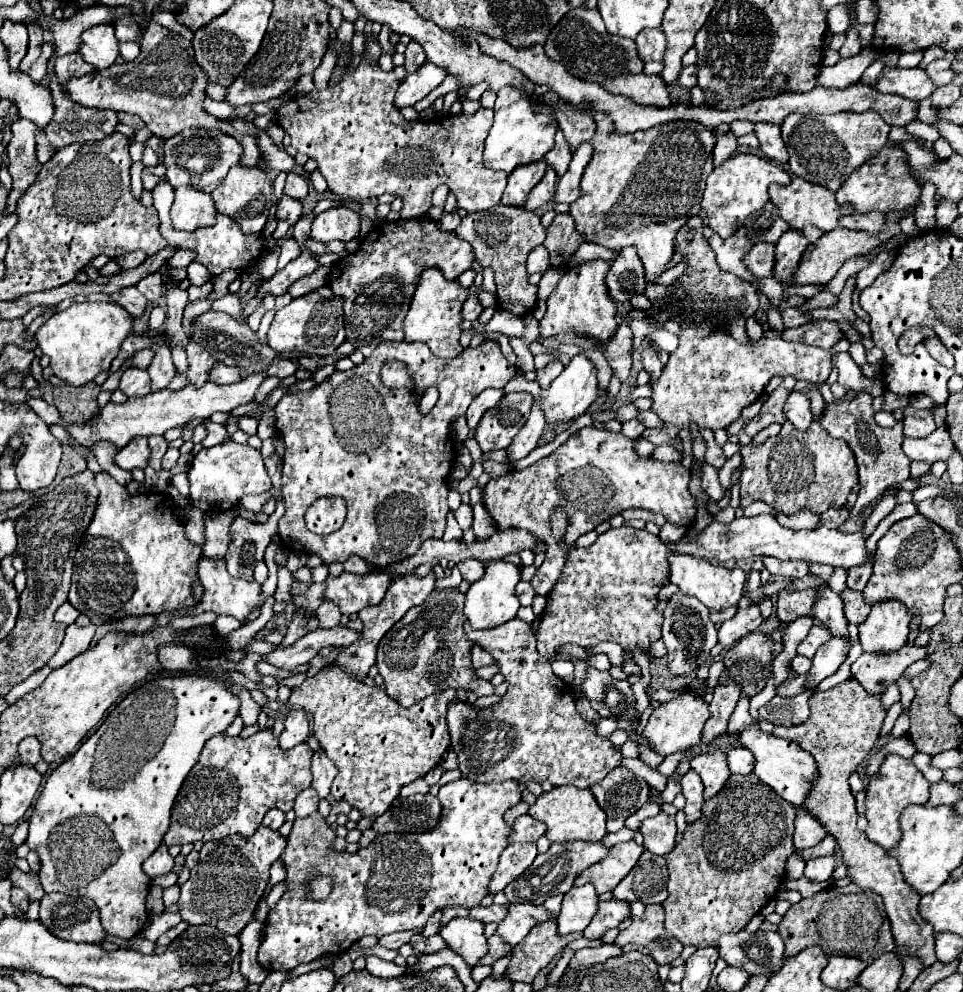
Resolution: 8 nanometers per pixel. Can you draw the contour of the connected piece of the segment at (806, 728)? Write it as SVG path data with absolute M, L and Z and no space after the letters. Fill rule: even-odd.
M849 678L825 694L815 694L811 698L811 716L799 726L775 726L775 736L783 736L789 740L797 740L807 752L813 754L817 762L817 778L813 780L811 790L807 792L803 808L819 820L825 830L837 840L843 862L849 866L849 878L861 886L871 888L883 898L885 912L891 920L893 936L903 952L913 952L913 956L921 956L923 968L931 966L935 958L935 936L933 926L921 920L917 906L919 896L901 880L901 870L897 862L885 856L885 850L879 844L867 840L864 833L857 830L857 810L855 798L849 788L849 776L859 768L859 764L873 752L875 742L879 740L881 726L885 720L885 708L881 706L881 694L869 694L855 678Z

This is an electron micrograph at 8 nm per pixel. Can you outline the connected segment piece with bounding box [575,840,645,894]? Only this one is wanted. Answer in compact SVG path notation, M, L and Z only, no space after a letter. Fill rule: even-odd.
M633 840L613 846L605 860L593 864L575 880L575 886L583 886L583 884L591 882L591 884L595 884L595 890L599 894L611 892L631 872L631 868L637 864L643 850L645 848L635 844Z

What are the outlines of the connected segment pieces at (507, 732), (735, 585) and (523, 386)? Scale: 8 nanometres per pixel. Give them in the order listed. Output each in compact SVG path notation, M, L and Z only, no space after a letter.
M513 618L491 630L473 630L469 622L463 624L467 638L473 644L479 644L483 650L493 654L493 658L501 664L501 674L509 682L509 690L501 702L481 708L477 720L473 720L463 736L463 750L457 756L459 770L463 778L475 782L503 782L503 780L535 780L535 782L551 782L553 786L573 784L577 788L593 786L603 780L613 768L621 766L623 754L621 748L613 746L609 738L601 738L595 730L593 722L587 722L577 710L575 700L569 696L565 682L557 678L551 670L551 660L543 658L535 648L535 636L531 634L531 626Z
M669 554L669 568L671 568L671 582L677 584L681 592L699 598L713 612L721 612L729 606L737 606L737 602L743 596L747 574L741 568L729 570L729 568L713 566L709 560L691 554Z
M577 354L571 358L569 366L565 366L565 370L551 382L551 386L547 390L541 390L537 382L527 382L521 374L517 374L507 386L505 392L531 392L533 396L541 396L543 398L543 412L547 416L547 424L555 426L561 422L571 422L577 416L581 416L599 396L599 382L597 382L597 368L595 364L585 356L585 354Z

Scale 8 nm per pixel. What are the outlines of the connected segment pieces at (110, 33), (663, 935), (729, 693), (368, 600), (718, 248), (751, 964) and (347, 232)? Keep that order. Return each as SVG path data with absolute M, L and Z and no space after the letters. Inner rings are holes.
M99 24L85 30L81 40L79 54L97 70L109 68L119 56L119 42L115 40L115 28L111 24Z
M657 904L647 906L645 914L639 918L633 918L633 924L627 930L621 930L615 944L639 944L645 946L651 956L657 960L659 966L671 964L675 958L679 958L683 944L671 936L671 932L663 926L663 908Z
M725 668L723 674L727 674L729 680L725 684L717 684L713 690L713 702L709 704L711 718L705 722L701 742L711 742L715 736L719 736L727 730L729 716L733 714L733 710L741 698L741 686L731 678L731 672Z
M343 572L337 578L327 580L325 598L337 602L343 614L355 614L367 606L379 604L389 588L389 576L369 572L363 576Z
M739 228L735 232L735 236L725 238L725 240L715 234L709 240L709 246L713 248L713 252L717 256L717 264L719 264L719 268L723 272L731 272L731 274L735 274L735 276L739 276L739 278L743 278L747 282L753 280L753 274L749 274L749 270L741 264L741 258L753 246L747 232L745 232L745 228Z
M741 930L737 934L721 936L719 956L729 966L743 968L751 976L771 976L783 968L785 946L777 932L757 930L755 934L749 934Z
M331 208L315 216L311 224L311 238L317 242L353 240L359 234L361 218L349 208Z

